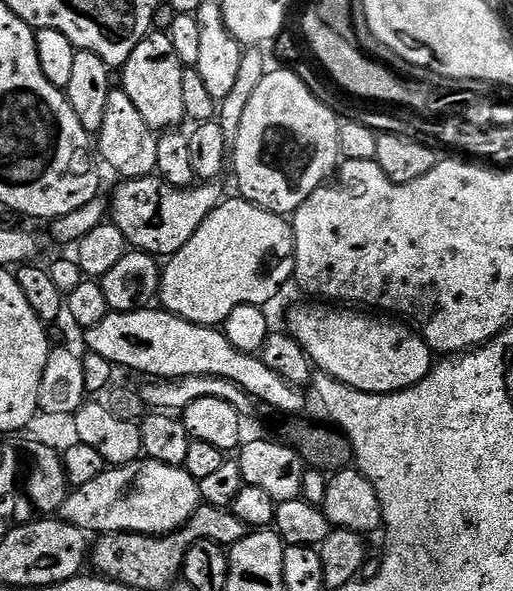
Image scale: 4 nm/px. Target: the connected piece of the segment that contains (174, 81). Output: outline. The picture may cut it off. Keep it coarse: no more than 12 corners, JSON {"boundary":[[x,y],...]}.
{"boundary":[[150,32],[120,88],[155,131],[186,120],[179,55]]}

